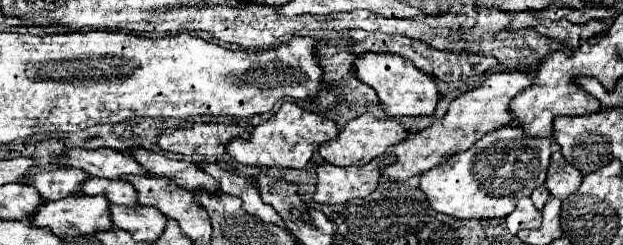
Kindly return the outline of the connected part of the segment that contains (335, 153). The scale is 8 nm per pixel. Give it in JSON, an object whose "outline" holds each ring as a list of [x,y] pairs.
{"outline":[[[365,113],[361,117],[355,117],[351,119],[345,129],[333,139],[333,141],[327,141],[325,145],[319,147],[319,155],[331,163],[331,165],[337,165],[337,167],[351,167],[351,165],[365,165],[369,163],[373,157],[379,157],[385,153],[385,149],[393,143],[399,143],[407,137],[407,129],[397,123],[397,121],[391,121],[391,119],[375,119],[371,113]]]}

